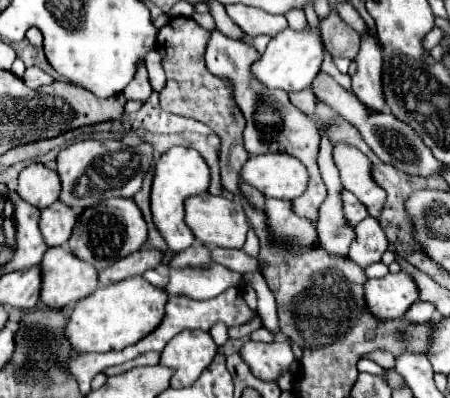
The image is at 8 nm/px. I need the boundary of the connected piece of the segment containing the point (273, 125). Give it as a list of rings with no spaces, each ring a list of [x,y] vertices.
[[[219,30],[211,32],[211,38],[207,42],[207,52],[205,52],[205,62],[207,70],[223,80],[227,80],[233,88],[233,98],[237,106],[241,108],[247,128],[245,128],[245,150],[249,154],[261,154],[261,152],[289,152],[291,156],[299,156],[299,160],[307,166],[309,170],[309,186],[307,190],[293,200],[293,210],[297,216],[309,218],[313,224],[317,224],[317,208],[325,200],[325,184],[321,180],[319,168],[317,168],[317,152],[319,152],[319,132],[315,122],[305,116],[299,108],[295,108],[289,102],[289,96],[283,90],[271,90],[263,86],[253,74],[251,74],[251,64],[259,58],[259,52],[243,42],[243,40],[233,40],[221,34]]]

